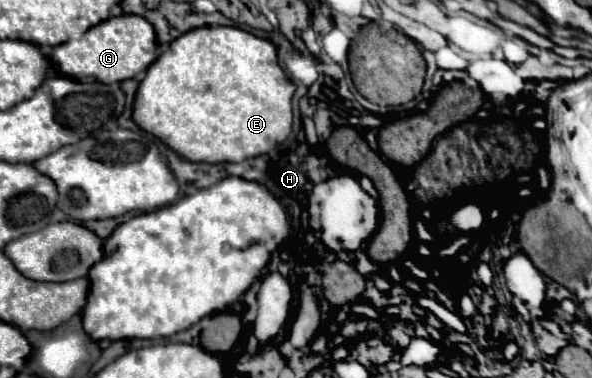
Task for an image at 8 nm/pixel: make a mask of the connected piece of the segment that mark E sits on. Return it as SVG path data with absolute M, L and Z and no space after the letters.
M201 27L183 33L147 67L135 93L133 121L185 161L239 163L267 153L287 139L293 123L293 91L295 85L283 75L273 43L237 27Z

